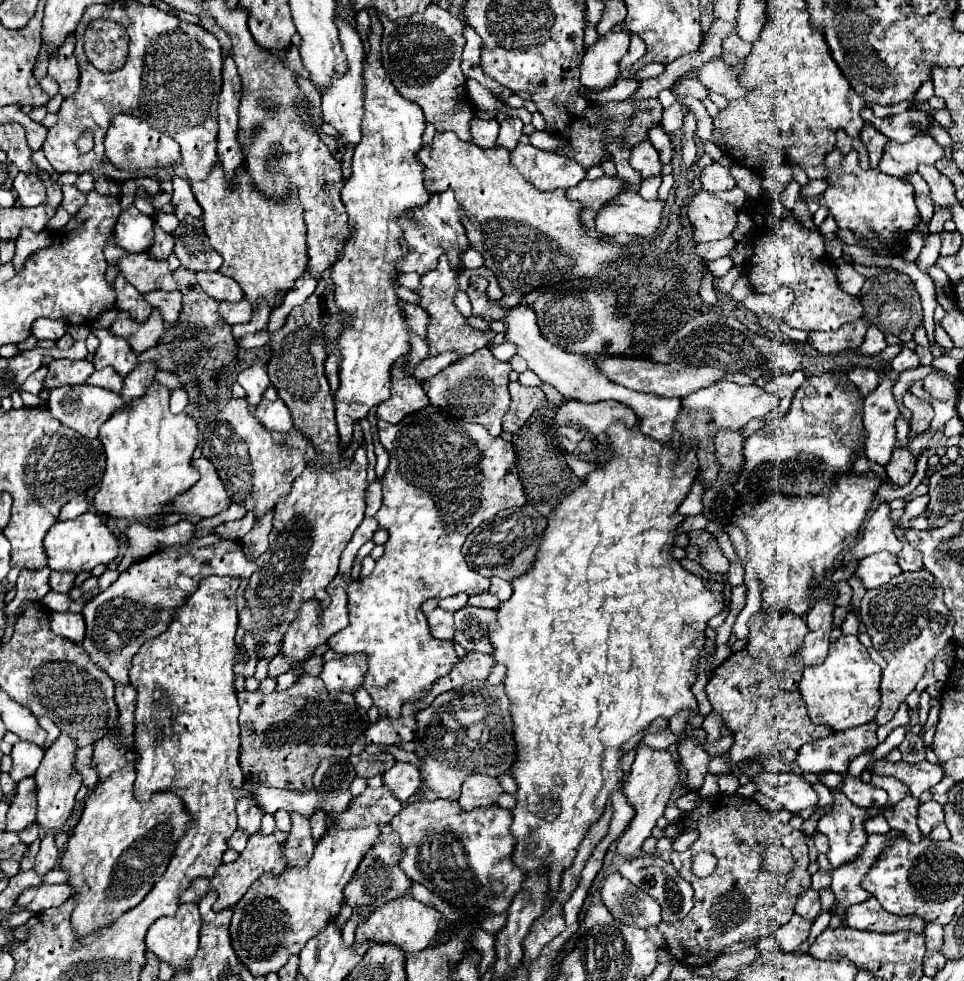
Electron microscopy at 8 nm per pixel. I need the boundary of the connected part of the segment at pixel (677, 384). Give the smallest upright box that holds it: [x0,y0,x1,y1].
[598,357,724,397]

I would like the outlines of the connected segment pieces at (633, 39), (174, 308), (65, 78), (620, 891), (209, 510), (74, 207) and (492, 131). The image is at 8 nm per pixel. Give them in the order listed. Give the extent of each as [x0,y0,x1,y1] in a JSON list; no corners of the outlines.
[[620,32,646,79],[144,291,182,323],[48,37,78,97],[600,873,662,929],[172,457,232,517],[62,185,88,215],[470,119,498,149]]

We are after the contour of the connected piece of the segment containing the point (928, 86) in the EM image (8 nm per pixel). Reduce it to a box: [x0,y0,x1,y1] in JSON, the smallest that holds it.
[909,79,934,110]

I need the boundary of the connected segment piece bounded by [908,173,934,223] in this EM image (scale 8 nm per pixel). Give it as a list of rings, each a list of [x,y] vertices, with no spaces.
[[[910,175],[908,179],[912,185],[914,185],[914,195],[916,195],[916,205],[918,205],[918,211],[920,211],[920,217],[924,223],[930,223],[932,215],[934,215],[934,205],[932,205],[932,199],[930,199],[930,189],[928,189],[928,183],[918,175]]]

